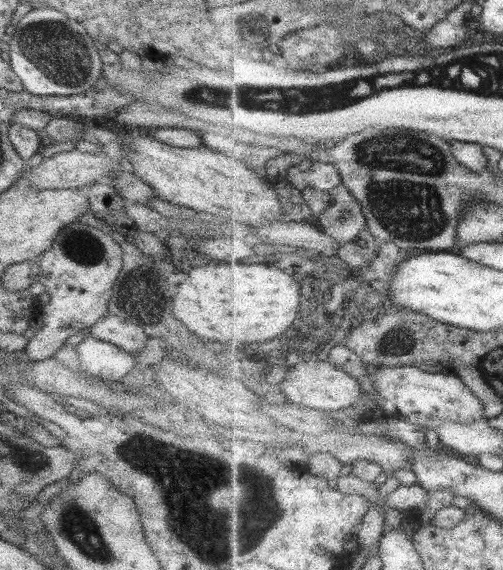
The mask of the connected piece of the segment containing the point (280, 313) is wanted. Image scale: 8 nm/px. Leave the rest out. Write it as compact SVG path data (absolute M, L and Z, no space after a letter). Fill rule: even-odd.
M216 264L200 266L188 272L188 280L180 284L174 296L173 315L186 322L202 338L222 338L222 342L262 342L262 338L278 338L294 326L302 308L302 284L280 266L270 264Z

